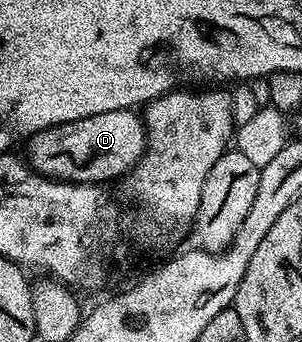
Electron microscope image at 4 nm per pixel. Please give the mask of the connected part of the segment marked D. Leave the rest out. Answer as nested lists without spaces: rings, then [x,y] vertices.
[[[133,109],[100,112],[96,116],[88,116],[80,120],[72,120],[64,124],[56,124],[52,128],[44,128],[31,138],[25,139],[25,161],[38,174],[46,178],[56,178],[59,182],[88,182],[91,184],[107,184],[113,178],[121,179],[130,173],[130,169],[142,158],[146,150],[146,123],[141,113]]]

